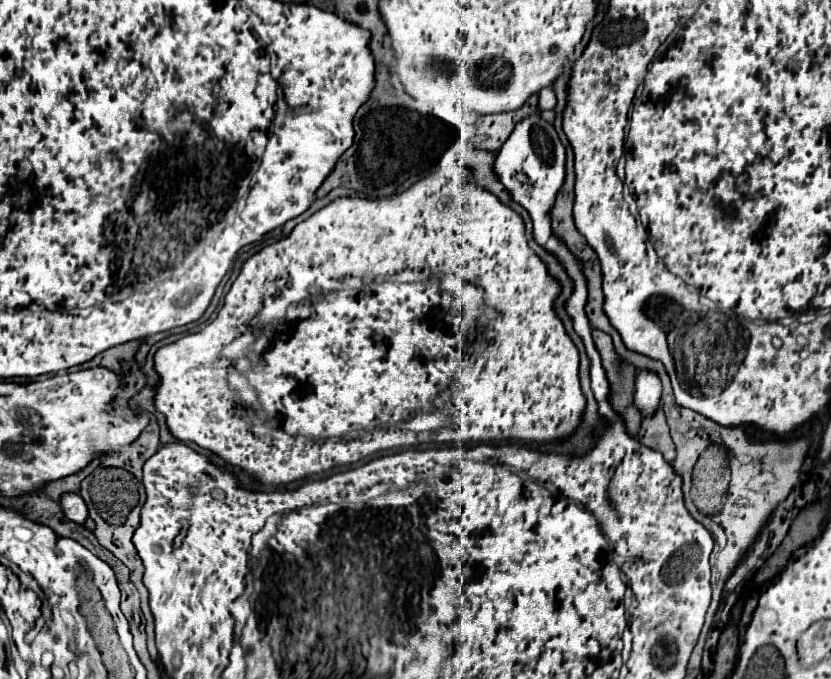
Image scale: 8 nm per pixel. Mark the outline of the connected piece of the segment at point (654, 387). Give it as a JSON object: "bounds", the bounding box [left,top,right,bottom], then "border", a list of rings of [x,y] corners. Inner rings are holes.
{"bounds":[635,372,661,414],"border":[[[639,372],[635,382],[635,406],[643,410],[643,414],[653,414],[661,400],[661,380],[653,372]]]}

